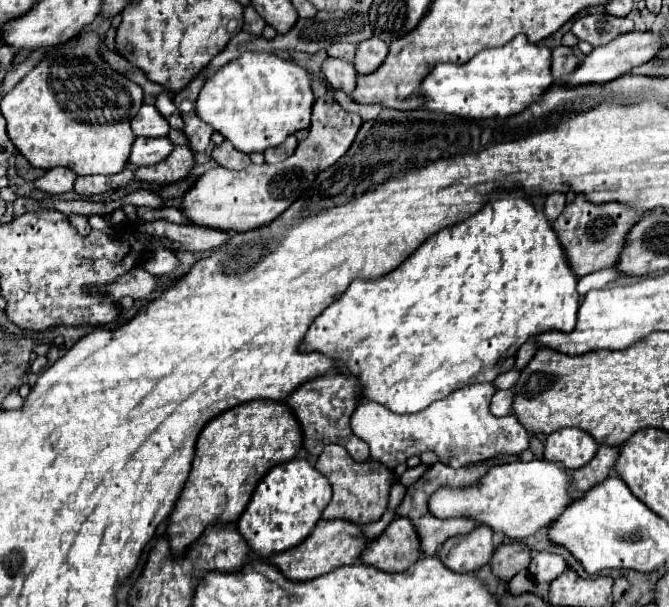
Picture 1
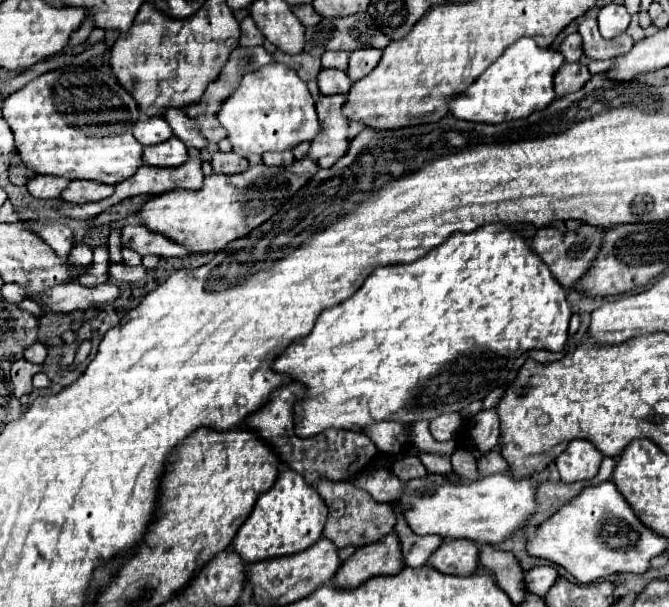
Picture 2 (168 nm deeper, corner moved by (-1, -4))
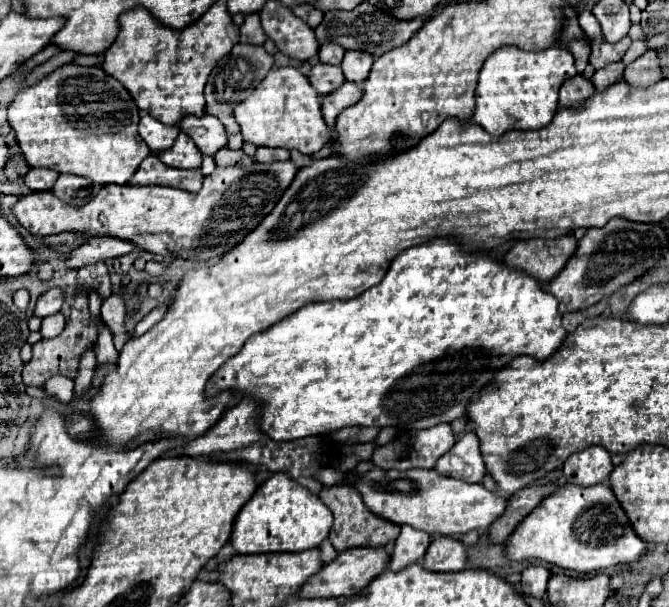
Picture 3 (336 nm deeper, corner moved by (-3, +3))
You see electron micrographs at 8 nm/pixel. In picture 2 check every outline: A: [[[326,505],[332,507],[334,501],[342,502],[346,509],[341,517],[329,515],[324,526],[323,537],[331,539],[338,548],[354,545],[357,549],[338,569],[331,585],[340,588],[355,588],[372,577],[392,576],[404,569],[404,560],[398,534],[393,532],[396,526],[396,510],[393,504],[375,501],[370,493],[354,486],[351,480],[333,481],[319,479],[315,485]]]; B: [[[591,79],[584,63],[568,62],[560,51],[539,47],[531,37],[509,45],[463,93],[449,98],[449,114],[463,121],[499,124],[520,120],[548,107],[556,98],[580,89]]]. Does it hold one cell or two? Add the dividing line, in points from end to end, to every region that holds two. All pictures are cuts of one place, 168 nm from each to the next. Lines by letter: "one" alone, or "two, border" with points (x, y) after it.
A: two, border (392, 532), (390, 531), (378, 540), (356, 547)
B: two, border (565, 61), (554, 72), (552, 77), (553, 91), (556, 97)

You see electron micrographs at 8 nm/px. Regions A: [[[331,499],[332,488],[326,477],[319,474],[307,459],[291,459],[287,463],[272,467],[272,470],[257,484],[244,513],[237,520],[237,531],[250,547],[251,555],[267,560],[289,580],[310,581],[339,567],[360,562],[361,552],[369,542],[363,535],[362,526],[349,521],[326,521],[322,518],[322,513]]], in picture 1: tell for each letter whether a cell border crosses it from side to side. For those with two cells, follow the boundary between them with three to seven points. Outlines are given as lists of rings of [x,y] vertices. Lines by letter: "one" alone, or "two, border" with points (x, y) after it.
A: two, border (322, 518), (298, 544), (281, 552), (276, 552), (266, 559)

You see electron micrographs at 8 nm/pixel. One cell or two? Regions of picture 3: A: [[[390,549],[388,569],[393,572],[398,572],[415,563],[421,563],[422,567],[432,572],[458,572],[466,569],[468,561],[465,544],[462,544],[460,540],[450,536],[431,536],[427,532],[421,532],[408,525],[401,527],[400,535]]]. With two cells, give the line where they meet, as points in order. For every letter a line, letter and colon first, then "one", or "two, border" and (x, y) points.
A: two, border (432, 536), (423, 553), (421, 562)

